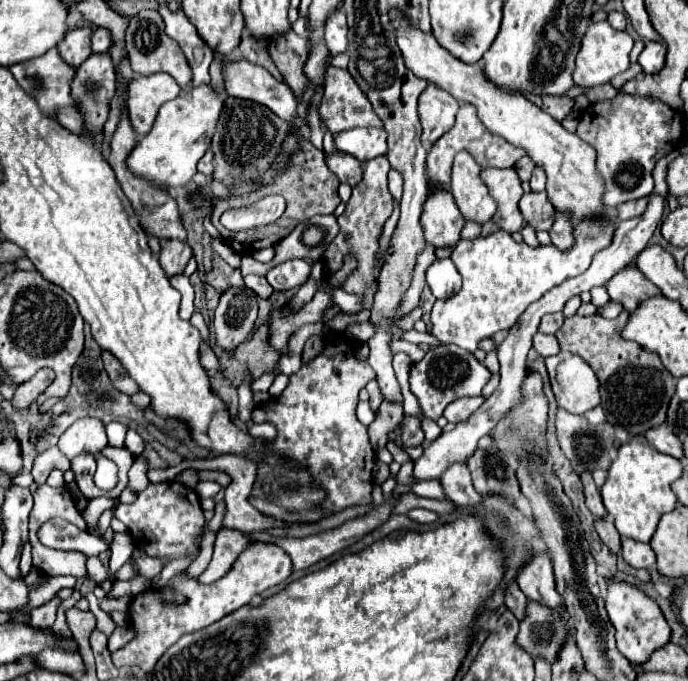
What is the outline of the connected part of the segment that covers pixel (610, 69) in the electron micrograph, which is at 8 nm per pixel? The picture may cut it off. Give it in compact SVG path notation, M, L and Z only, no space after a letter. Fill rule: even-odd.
M600 21L600 23L590 23L584 37L582 37L582 45L580 51L576 55L576 67L574 67L574 83L580 87L594 87L594 85L604 85L608 83L614 75L622 73L628 69L630 65L630 51L632 51L634 39L626 33L626 31L616 31L608 25L608 21Z

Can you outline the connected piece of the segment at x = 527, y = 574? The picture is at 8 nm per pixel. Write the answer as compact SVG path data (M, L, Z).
M546 551L532 553L530 559L526 561L526 565L522 569L518 569L516 581L528 599L534 599L534 601L550 605L550 607L562 605L562 597L554 589L552 563L550 563L550 555Z

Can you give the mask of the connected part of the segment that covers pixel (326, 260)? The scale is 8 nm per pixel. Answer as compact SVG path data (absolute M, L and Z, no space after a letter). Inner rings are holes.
M376 157L370 161L362 163L362 181L358 185L352 187L352 197L346 203L346 211L338 217L338 225L340 225L340 233L334 237L334 241L326 247L324 257L322 257L322 265L326 267L326 275L336 273L338 269L342 269L344 265L344 257L354 257L358 267L354 269L354 273L350 273L346 277L346 281L342 283L342 289L346 293L354 293L362 297L362 309L370 309L374 303L374 295L378 291L378 277L380 271L384 267L384 255L378 257L378 249L380 249L380 235L382 235L382 227L388 221L388 217L394 211L394 199L388 191L386 185L386 177L390 171L390 163L386 157Z

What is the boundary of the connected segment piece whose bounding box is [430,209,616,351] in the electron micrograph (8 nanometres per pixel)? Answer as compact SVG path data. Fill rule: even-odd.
M614 209L578 221L578 225L574 225L574 245L566 251L560 251L556 245L530 247L526 243L516 243L506 231L494 231L488 237L460 239L450 259L462 275L462 289L434 303L430 335L440 343L454 343L466 351L476 351L480 339L510 329L526 307L538 301L546 291L586 271L594 253L612 243L614 221Z

